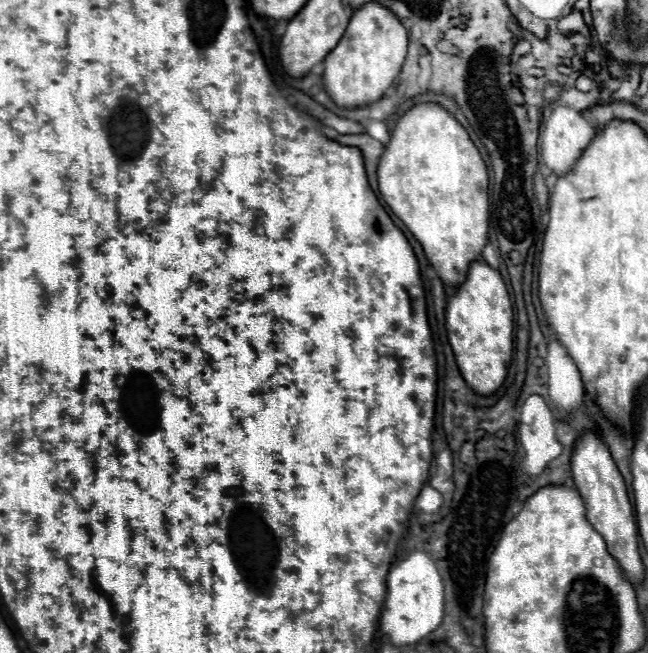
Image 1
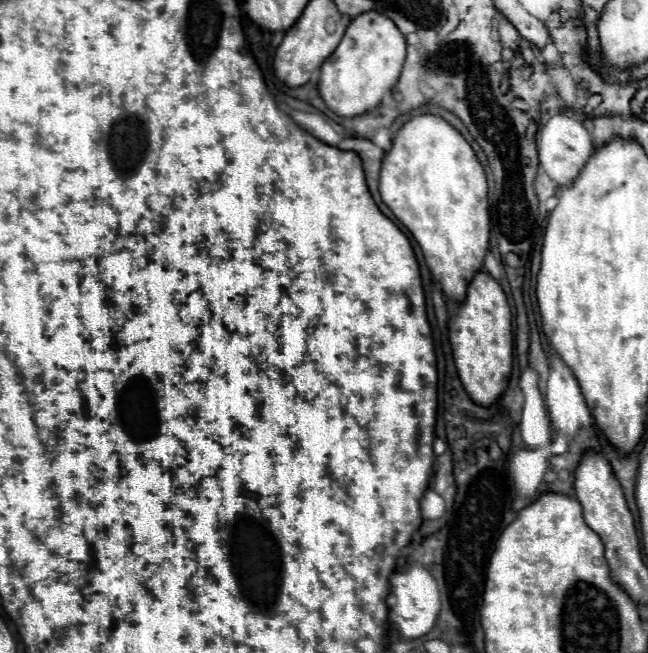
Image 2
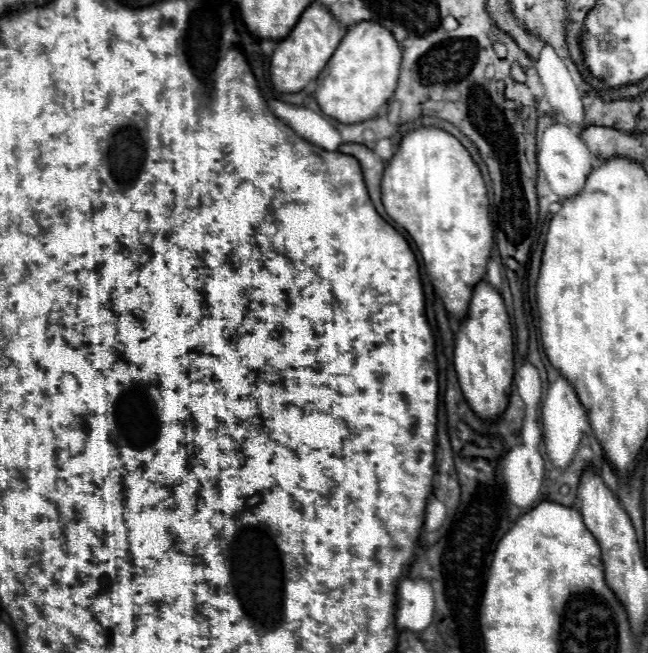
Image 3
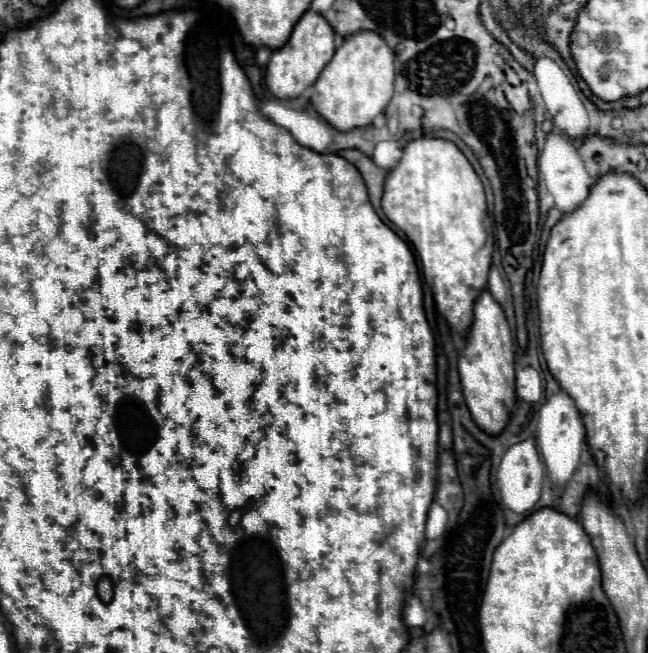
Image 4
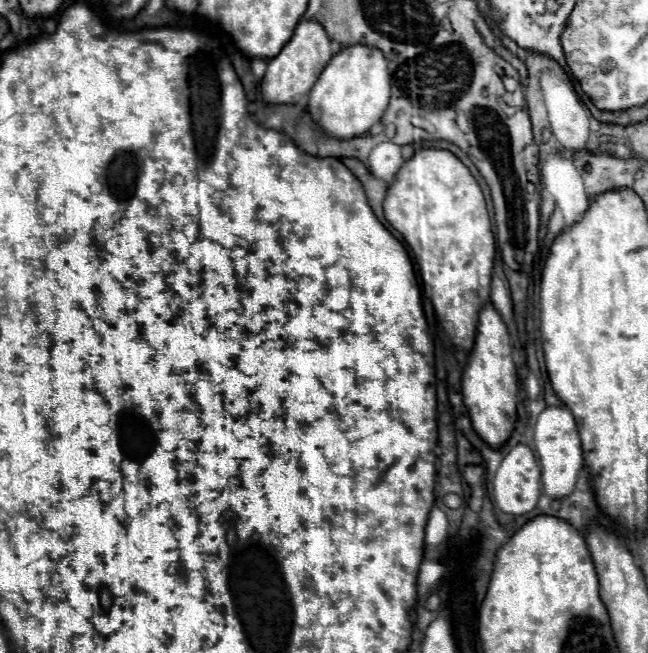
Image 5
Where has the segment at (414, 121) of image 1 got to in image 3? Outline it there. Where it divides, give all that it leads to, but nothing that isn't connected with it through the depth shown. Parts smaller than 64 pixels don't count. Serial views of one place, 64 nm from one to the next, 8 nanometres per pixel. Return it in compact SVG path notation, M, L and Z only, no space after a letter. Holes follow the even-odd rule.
M420 126L418 130L406 132L400 140L398 152L392 162L386 164L382 176L382 204L386 214L400 224L410 238L416 242L416 248L422 254L426 274L434 286L438 300L444 304L446 312L456 320L464 320L468 314L468 304L474 292L474 286L484 280L486 264L492 250L492 222L488 216L488 194L486 184L480 176L478 166L466 152L466 148L448 132L436 126Z

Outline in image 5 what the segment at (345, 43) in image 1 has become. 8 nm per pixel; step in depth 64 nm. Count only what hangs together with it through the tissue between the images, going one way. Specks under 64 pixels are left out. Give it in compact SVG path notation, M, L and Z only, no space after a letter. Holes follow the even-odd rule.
M348 46L340 50L322 70L308 96L308 112L322 134L336 140L364 136L376 122L382 120L390 100L388 62L380 50L366 46Z

